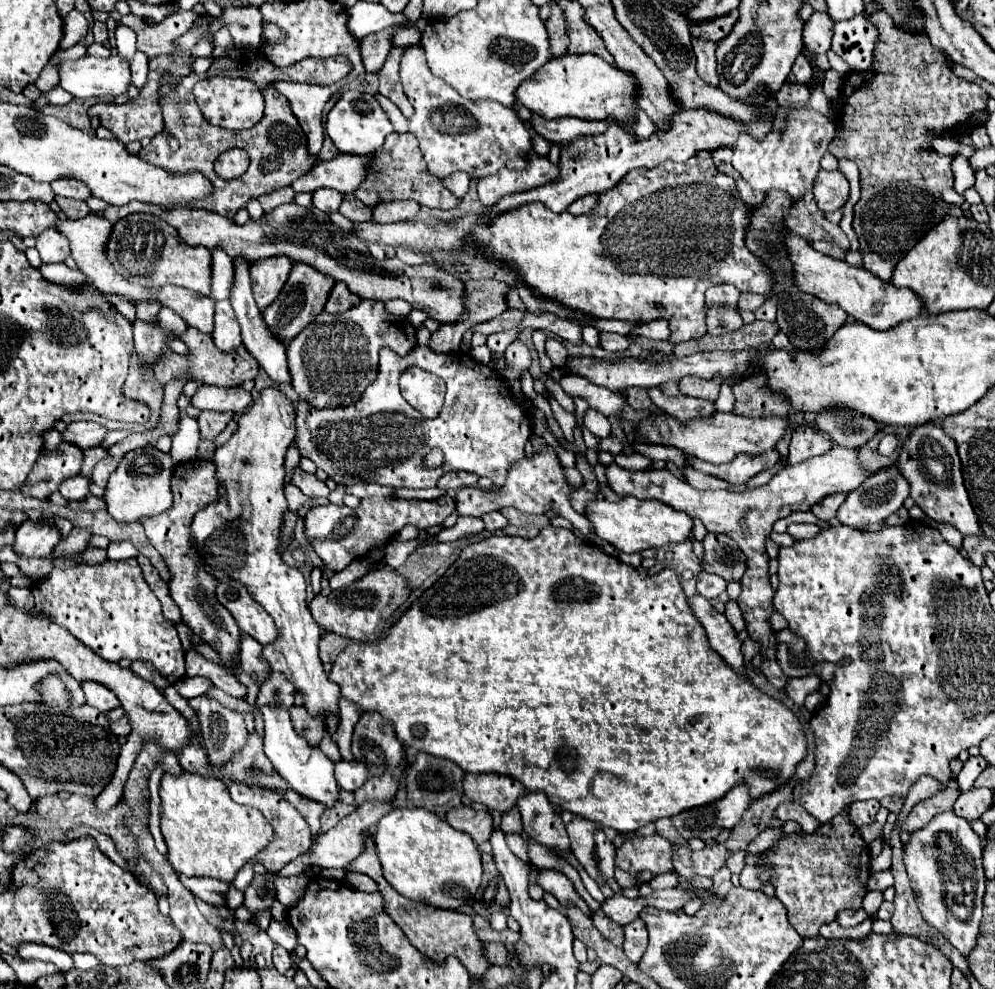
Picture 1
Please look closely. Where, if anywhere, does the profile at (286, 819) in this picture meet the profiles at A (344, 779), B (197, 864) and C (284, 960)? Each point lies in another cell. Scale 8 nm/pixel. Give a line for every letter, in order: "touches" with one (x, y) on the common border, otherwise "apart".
A: apart
B: touches (262, 816)
C: apart

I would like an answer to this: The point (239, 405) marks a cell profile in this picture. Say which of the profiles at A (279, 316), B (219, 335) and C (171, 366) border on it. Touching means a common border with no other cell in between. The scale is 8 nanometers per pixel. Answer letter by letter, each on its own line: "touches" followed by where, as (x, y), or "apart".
A: apart
B: apart
C: touches (219, 386)

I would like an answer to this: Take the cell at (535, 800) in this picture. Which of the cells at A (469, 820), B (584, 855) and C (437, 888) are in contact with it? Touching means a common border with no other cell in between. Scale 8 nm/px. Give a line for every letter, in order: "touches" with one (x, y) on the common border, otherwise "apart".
A: apart
B: touches (568, 836)
C: apart

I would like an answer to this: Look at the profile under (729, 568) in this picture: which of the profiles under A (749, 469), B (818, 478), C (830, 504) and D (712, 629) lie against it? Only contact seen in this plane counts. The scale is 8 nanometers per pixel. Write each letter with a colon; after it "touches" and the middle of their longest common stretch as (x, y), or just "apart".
A: apart
B: touches (738, 548)
C: apart
D: apart

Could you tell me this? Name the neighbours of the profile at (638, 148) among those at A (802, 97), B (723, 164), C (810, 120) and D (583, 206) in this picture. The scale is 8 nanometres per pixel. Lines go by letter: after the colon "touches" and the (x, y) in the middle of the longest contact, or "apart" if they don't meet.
A: touches (775, 101)
B: touches (722, 147)
C: touches (752, 136)
D: touches (580, 197)

